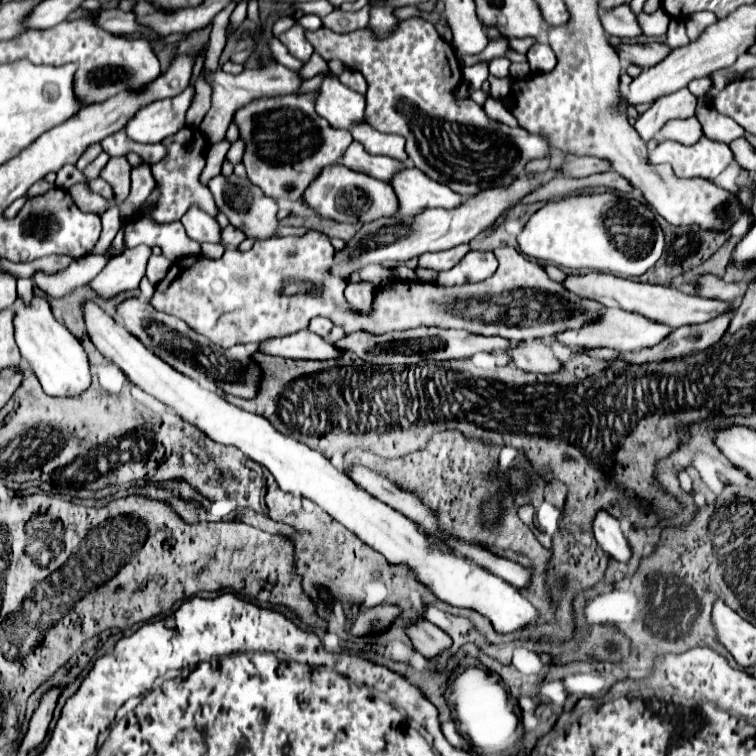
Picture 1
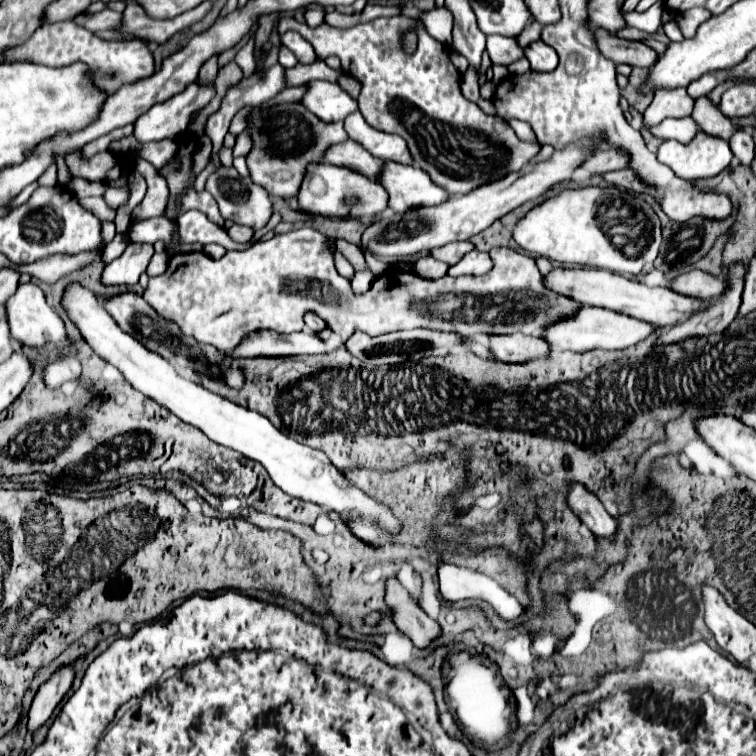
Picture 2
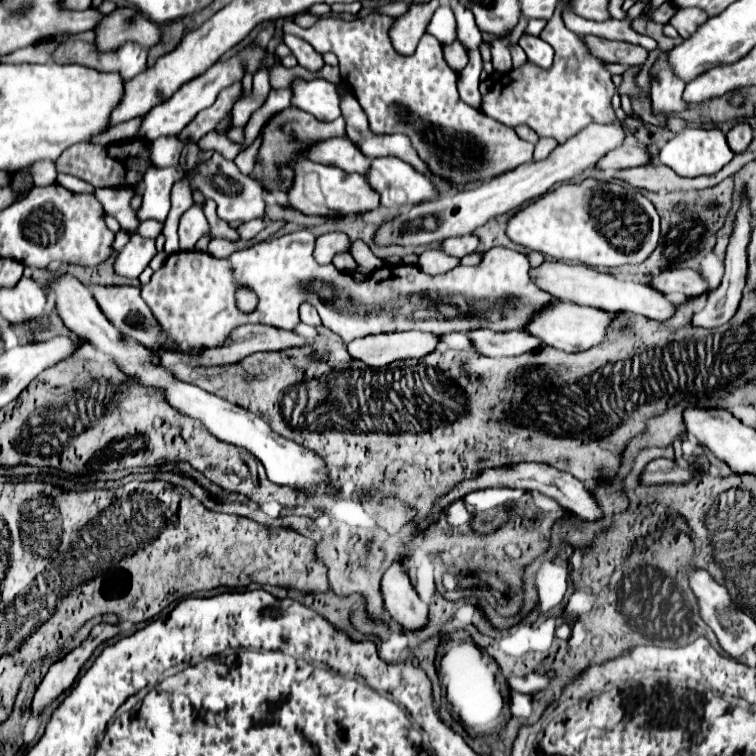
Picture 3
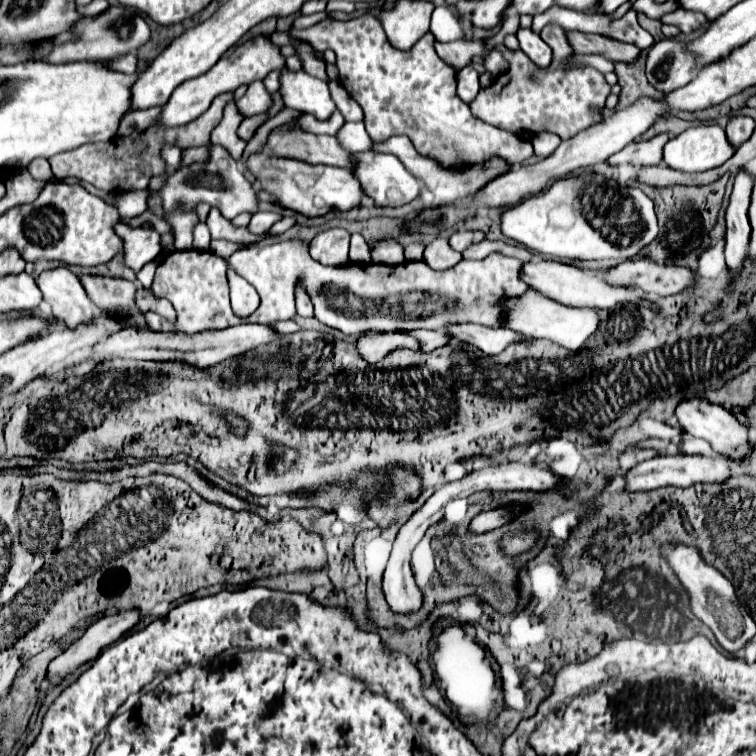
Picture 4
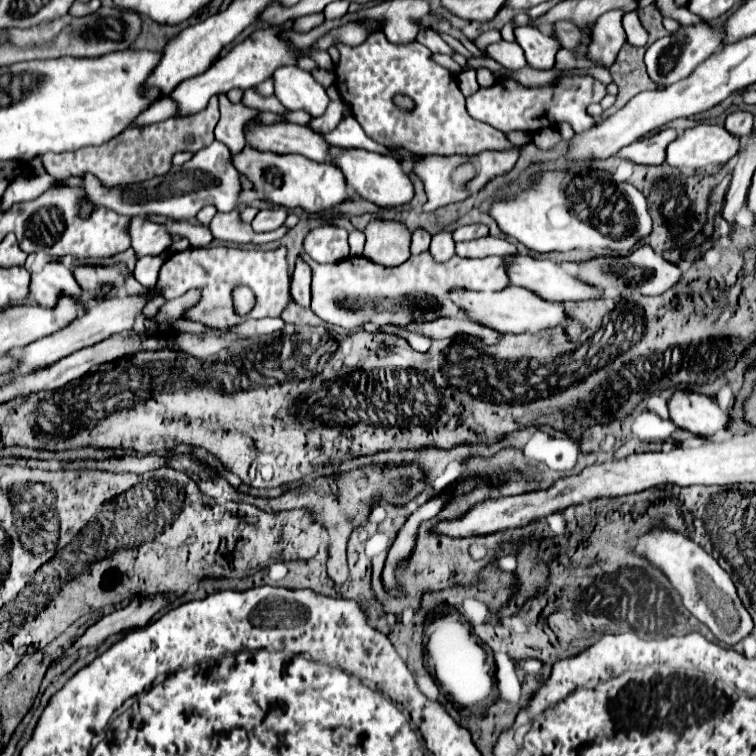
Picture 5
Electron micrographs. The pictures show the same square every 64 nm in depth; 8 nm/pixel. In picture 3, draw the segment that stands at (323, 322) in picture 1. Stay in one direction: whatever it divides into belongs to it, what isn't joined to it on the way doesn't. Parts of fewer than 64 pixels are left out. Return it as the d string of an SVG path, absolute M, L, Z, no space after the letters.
M302 304L300 306L300 320L308 326L318 326L320 324L320 318L318 318L318 312L310 306L310 304Z

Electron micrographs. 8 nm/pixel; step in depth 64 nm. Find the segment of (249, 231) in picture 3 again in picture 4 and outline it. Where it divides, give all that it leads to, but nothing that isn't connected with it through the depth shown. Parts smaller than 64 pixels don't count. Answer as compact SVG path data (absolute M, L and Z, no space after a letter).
M256 212L248 224L248 230L252 234L264 234L268 232L278 220L282 218L282 214L276 214L276 212Z

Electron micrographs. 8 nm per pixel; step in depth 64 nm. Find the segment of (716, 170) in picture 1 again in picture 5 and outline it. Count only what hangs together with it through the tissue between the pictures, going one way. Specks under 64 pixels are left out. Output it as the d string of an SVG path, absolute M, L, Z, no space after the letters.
M698 124L694 128L684 130L670 146L668 146L668 156L666 164L678 168L678 170L698 170L704 168L706 164L712 162L728 162L732 156L736 156L740 150L740 138L732 136L726 132L724 126L718 124Z

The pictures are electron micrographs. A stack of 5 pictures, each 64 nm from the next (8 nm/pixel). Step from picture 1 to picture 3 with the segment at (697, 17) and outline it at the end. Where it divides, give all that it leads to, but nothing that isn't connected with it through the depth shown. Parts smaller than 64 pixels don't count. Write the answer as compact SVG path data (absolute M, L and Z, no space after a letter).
M678 8L668 24L672 24L682 38L690 38L706 20L708 14L700 8Z

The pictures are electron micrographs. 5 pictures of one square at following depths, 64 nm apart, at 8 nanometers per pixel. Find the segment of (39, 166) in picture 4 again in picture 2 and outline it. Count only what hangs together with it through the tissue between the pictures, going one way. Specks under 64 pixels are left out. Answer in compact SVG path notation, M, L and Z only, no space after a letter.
M52 164L37 180L40 186L54 186L57 184L57 166Z

